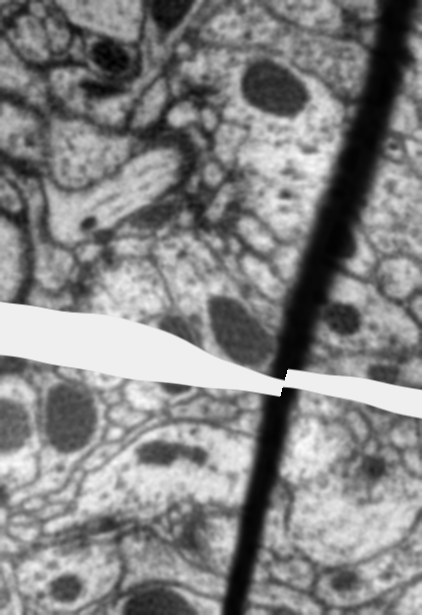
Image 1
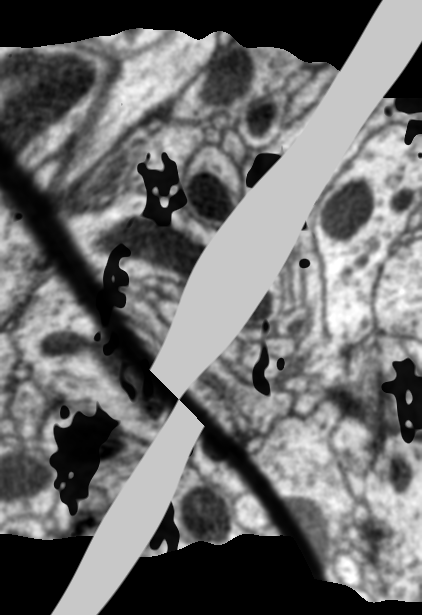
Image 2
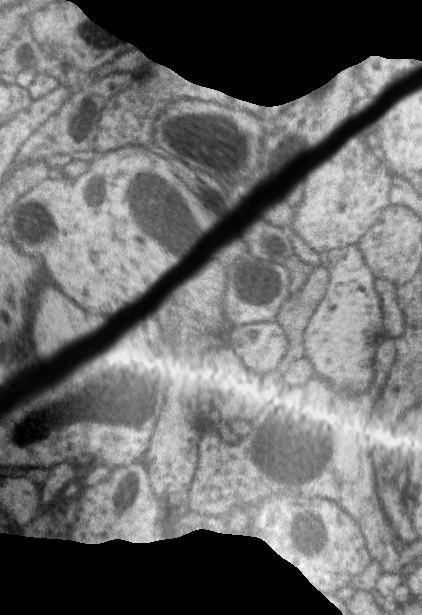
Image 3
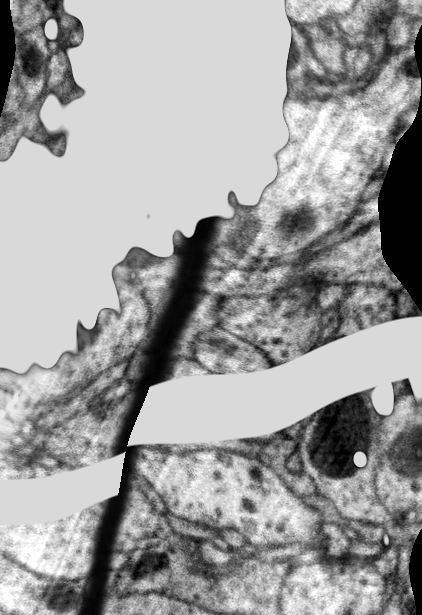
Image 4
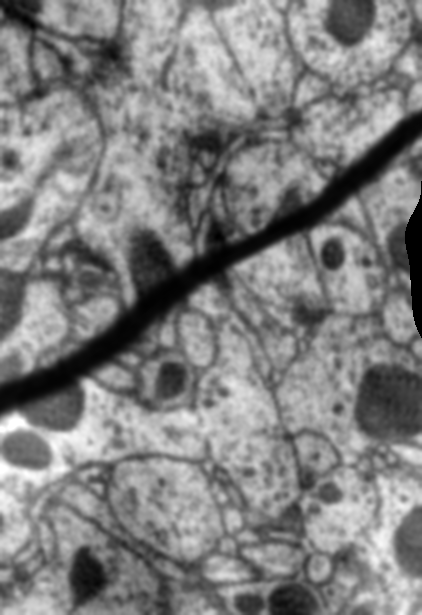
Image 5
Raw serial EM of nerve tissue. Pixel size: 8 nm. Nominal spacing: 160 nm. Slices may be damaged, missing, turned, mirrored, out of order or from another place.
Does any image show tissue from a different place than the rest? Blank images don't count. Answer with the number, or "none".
none

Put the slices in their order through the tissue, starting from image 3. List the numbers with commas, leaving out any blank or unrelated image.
3, 4, 1, 2, 5

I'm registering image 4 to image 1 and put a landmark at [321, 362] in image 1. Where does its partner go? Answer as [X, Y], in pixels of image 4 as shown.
[82, 396]

